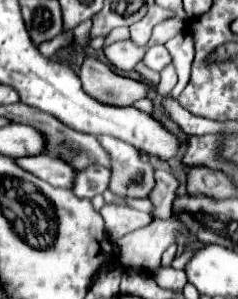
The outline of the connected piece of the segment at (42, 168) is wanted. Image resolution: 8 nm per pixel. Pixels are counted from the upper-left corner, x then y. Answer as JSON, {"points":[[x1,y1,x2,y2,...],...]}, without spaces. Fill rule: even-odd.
{"points":[[40,153,36,157,22,157,16,159,16,163,22,165,22,169,30,171,32,175,40,177,42,181,64,189,72,189,74,177,78,175,76,169,70,169,70,165,66,165,66,161,48,153]]}

